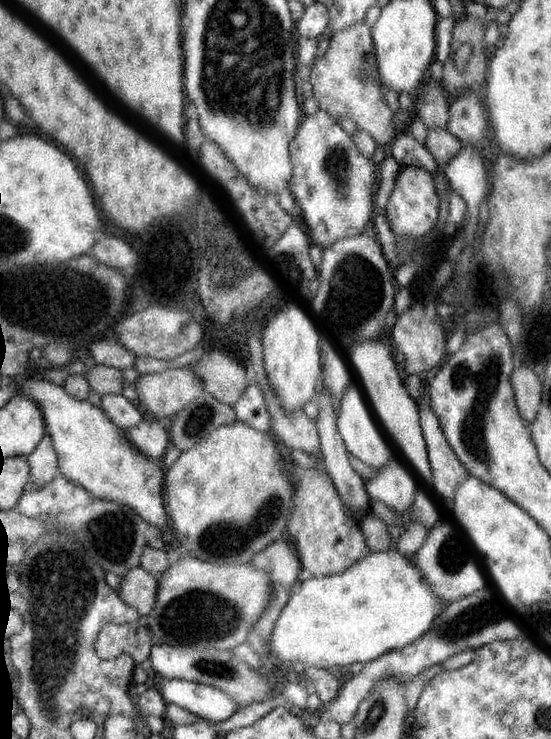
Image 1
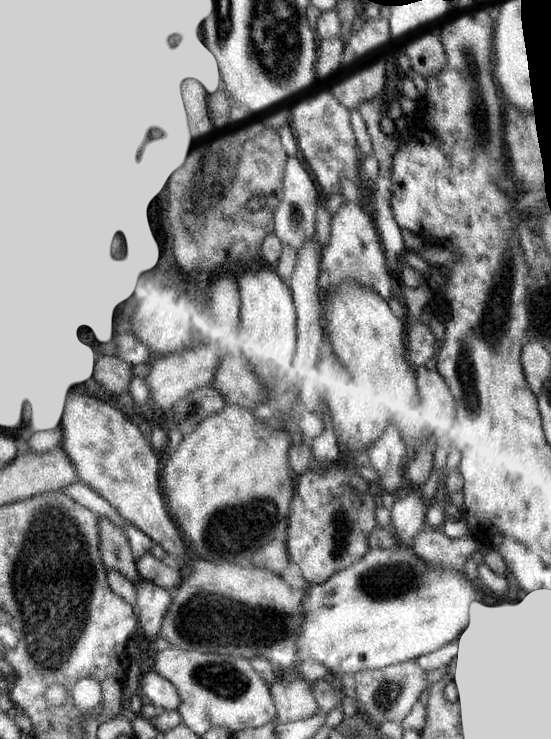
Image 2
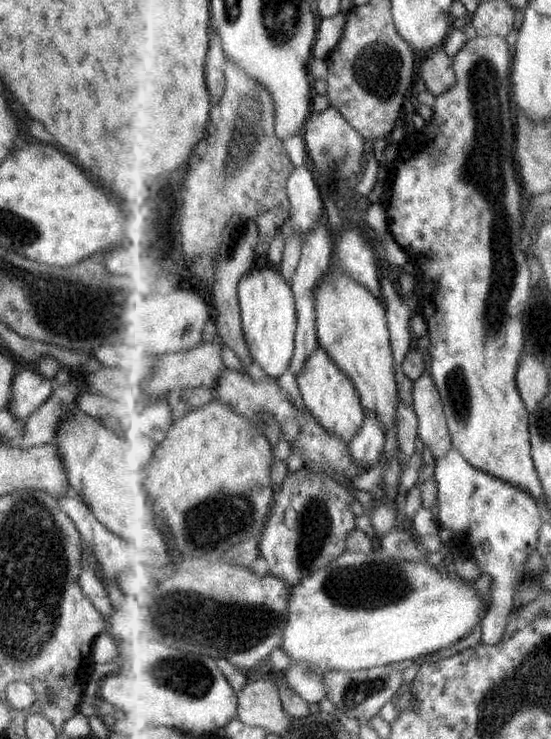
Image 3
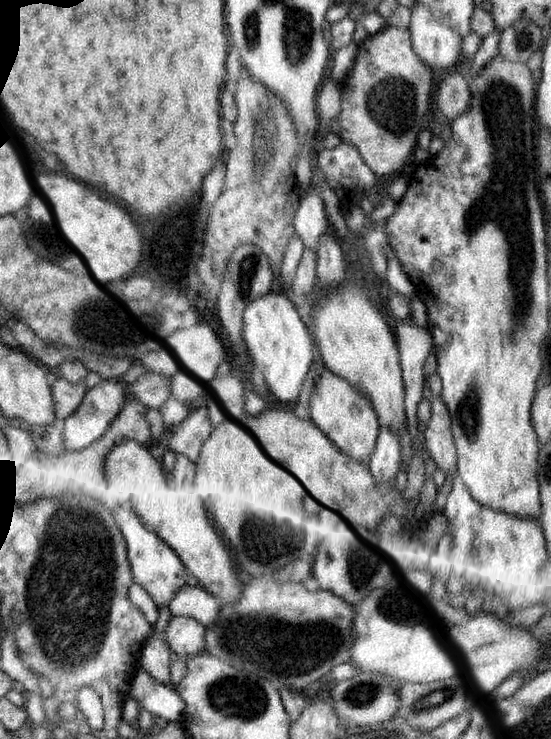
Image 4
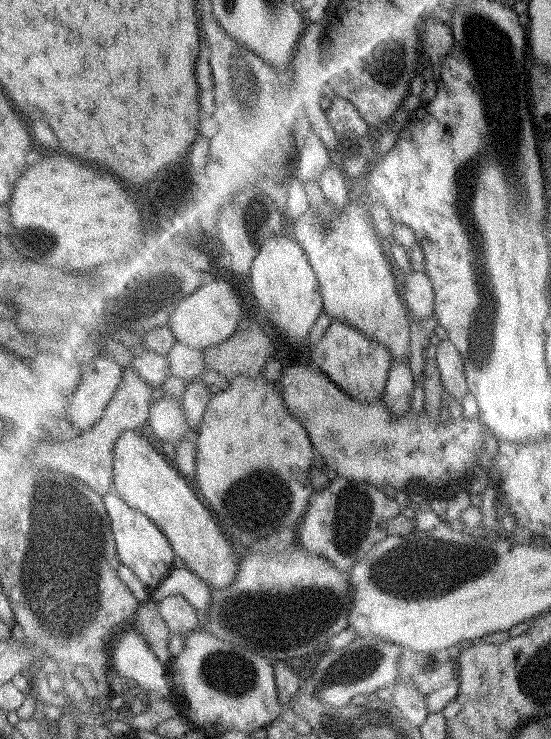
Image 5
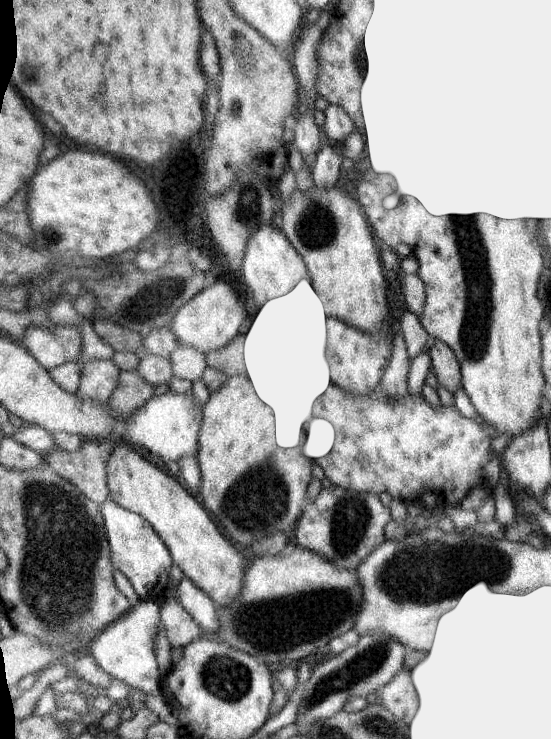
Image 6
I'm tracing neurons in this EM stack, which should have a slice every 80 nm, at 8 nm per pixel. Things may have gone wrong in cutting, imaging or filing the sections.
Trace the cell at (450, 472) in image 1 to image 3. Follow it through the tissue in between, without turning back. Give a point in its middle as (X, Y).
(433, 432)

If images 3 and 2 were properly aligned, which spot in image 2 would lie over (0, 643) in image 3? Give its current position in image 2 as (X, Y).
(34, 644)

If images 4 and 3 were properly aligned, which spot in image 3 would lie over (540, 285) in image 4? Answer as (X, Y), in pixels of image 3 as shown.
(523, 253)

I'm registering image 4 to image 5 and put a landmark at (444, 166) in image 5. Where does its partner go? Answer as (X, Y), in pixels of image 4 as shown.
(449, 214)

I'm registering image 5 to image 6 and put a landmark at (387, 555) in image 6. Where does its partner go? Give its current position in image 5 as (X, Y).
(393, 548)

